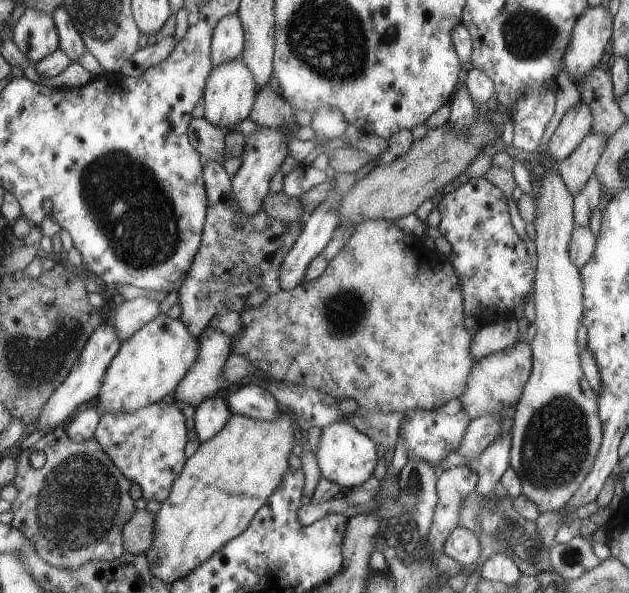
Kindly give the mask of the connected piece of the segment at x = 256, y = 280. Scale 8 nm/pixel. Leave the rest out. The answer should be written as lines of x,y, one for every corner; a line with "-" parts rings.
206,161
202,169
203,181
206,183
206,197
209,205
206,209
206,217
203,224
202,247
198,249
190,272
186,275
184,283
180,285
178,292
178,304
180,305
179,319
186,323
191,333
197,335
207,327
209,320
221,311
240,311
243,308
246,295
252,289
263,289
268,294
279,291
279,268
285,254
291,249
294,241
301,233
303,222
298,224
286,224
281,220
269,217
262,209
253,216
241,216
236,208
229,176
220,162

